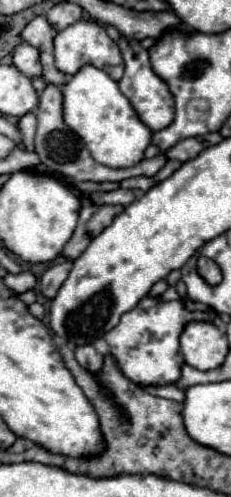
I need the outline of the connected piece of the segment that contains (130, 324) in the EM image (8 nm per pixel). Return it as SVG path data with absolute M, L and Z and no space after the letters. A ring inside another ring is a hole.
M145 296L133 310L121 316L121 322L105 334L105 342L111 348L123 376L141 386L169 386L181 380L185 358L181 354L179 336L189 322L215 322L213 310L187 310L183 300L165 302L161 296Z

